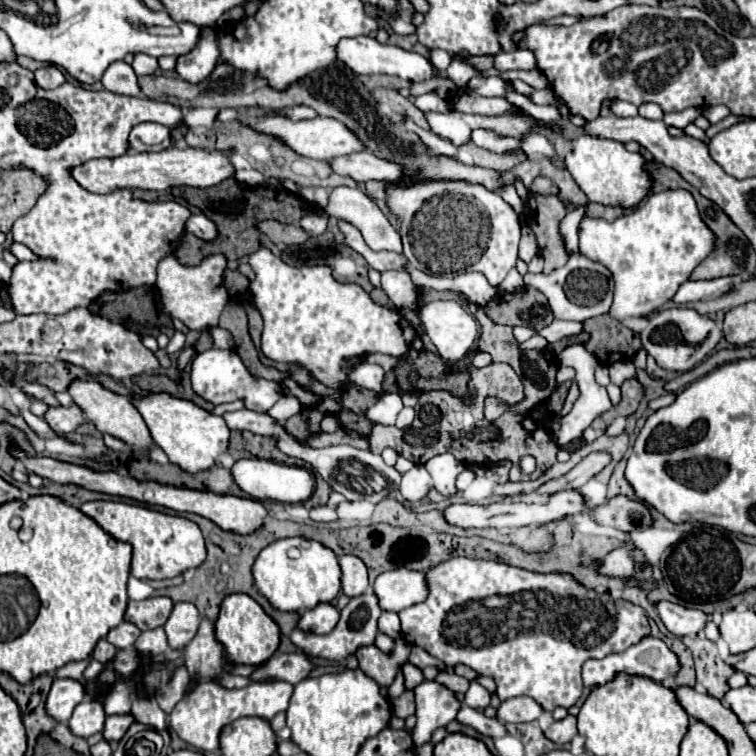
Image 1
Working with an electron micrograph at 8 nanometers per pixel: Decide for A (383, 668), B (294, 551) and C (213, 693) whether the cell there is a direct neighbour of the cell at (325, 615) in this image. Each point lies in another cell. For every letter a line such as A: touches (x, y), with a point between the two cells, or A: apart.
A: apart
B: touches (314, 606)
C: apart

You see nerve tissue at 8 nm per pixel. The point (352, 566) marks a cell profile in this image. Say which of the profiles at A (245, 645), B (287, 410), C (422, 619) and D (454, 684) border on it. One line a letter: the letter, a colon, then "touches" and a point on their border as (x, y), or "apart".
A: apart
B: apart
C: apart
D: apart

